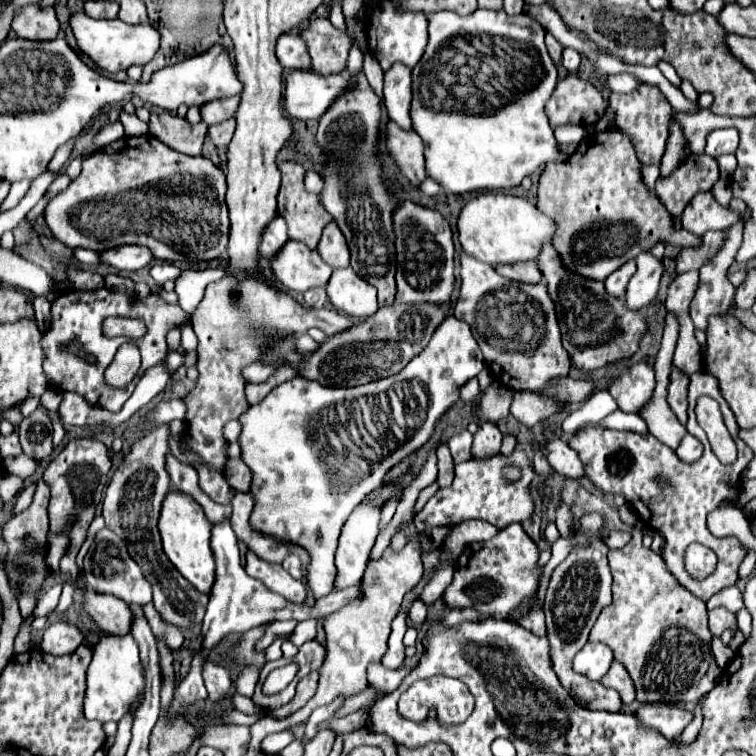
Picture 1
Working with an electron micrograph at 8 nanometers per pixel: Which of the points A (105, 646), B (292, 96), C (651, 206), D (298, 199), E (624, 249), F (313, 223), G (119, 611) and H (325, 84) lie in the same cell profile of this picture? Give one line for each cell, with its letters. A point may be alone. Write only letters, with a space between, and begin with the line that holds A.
A
B H
C E
D F
G

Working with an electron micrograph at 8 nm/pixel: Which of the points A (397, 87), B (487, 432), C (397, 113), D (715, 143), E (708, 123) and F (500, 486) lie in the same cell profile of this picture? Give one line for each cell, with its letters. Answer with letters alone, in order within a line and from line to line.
A C
B
D
E
F

